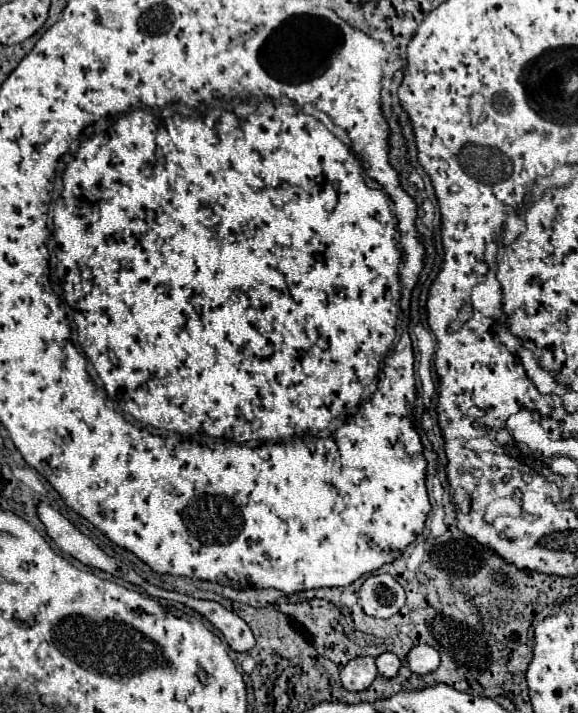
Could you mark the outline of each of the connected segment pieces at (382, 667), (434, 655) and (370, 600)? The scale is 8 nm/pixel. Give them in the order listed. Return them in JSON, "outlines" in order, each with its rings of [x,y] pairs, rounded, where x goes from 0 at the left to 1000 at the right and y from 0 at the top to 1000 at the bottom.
{"outlines":[[[[663,916],[663,919],[656,919],[649,927],[652,927],[652,941],[656,941],[656,947],[663,947],[663,950],[670,950],[670,952],[680,952],[680,950],[687,947],[690,935],[694,935],[687,919],[680,919],[680,916]]],[[[721,905],[708,913],[704,933],[721,947],[749,944],[760,935],[760,916],[742,905]]],[[[642,806],[621,829],[621,846],[638,865],[670,868],[701,849],[701,829],[676,806]]]]}

